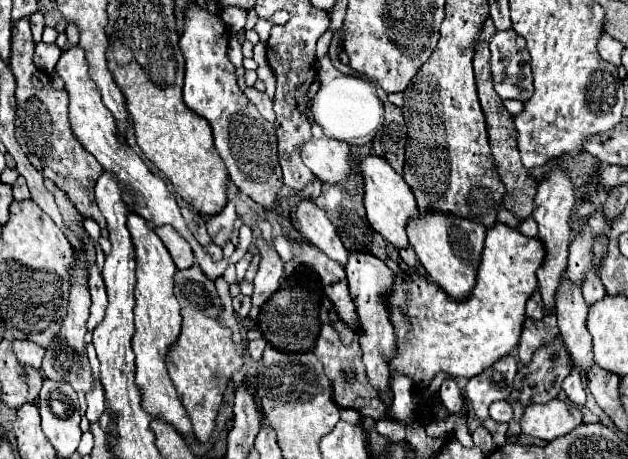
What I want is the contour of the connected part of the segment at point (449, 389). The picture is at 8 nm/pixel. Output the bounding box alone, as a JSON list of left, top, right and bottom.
[441,380,463,414]

